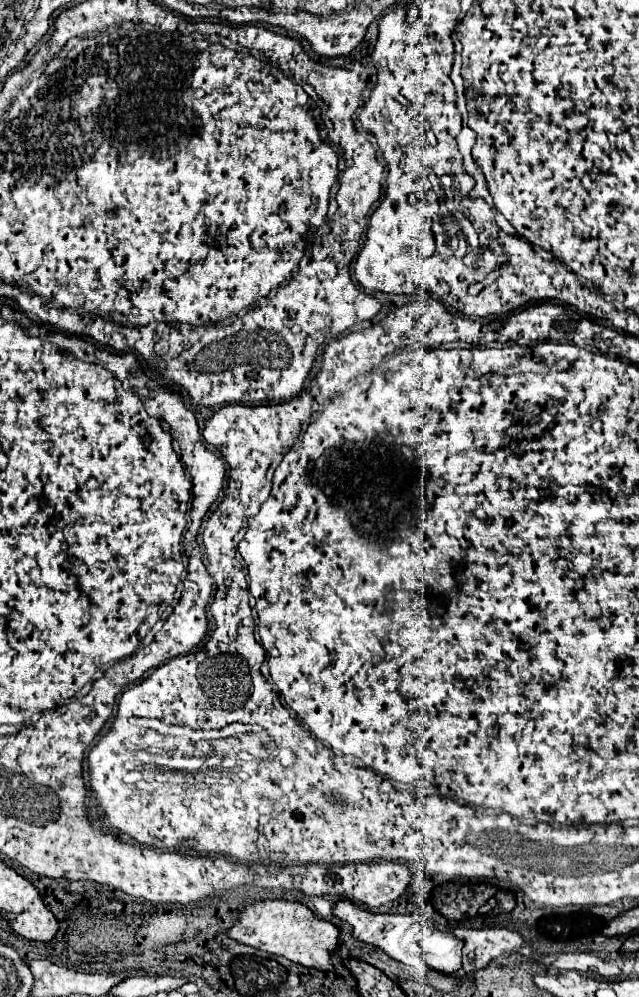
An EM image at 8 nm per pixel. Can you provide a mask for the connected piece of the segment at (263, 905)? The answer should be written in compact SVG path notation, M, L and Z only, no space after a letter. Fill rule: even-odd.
M259 901L247 905L235 927L229 931L231 939L245 943L249 947L281 955L297 965L303 967L313 967L319 971L335 971L333 967L333 953L339 949L339 929L323 919L317 919L309 907L303 903L293 903L293 901Z

